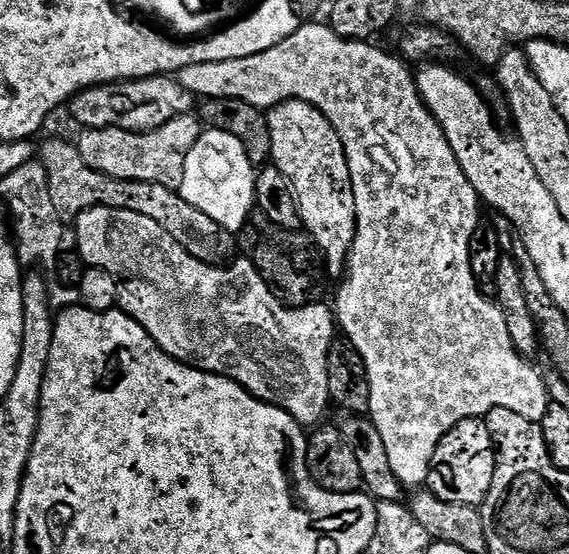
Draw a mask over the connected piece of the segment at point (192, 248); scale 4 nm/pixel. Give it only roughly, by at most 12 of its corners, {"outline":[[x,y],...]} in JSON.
{"outline":[[67,141],[37,149],[60,222],[137,211],[189,255],[230,262],[236,234],[157,183],[101,175]]}

